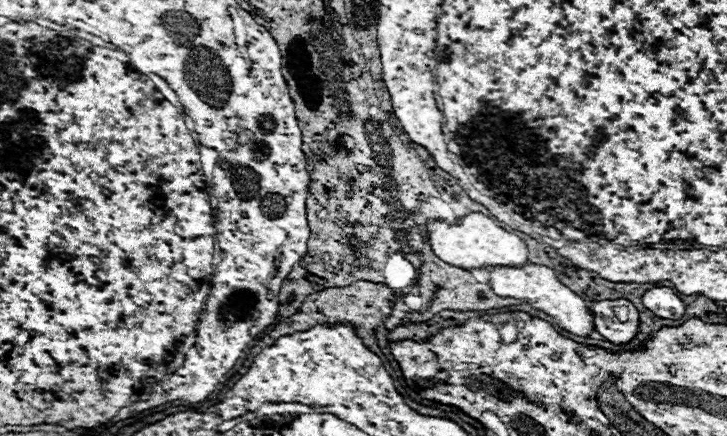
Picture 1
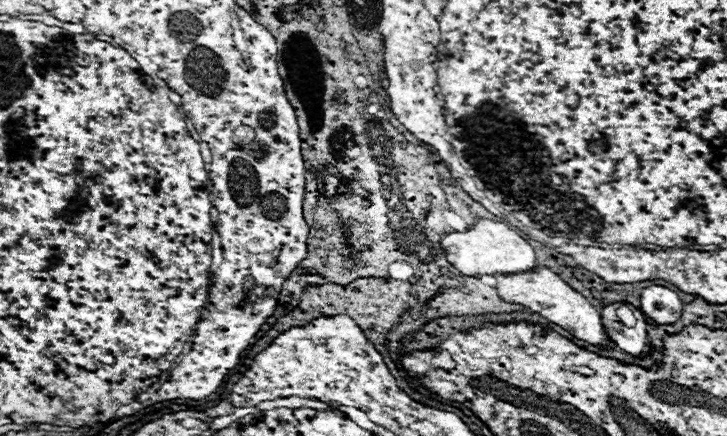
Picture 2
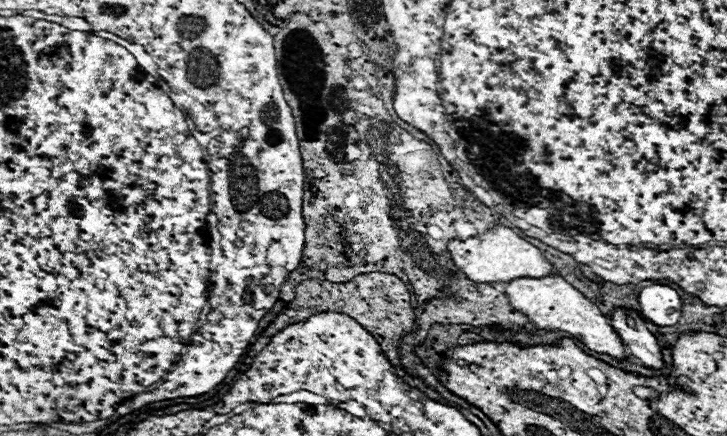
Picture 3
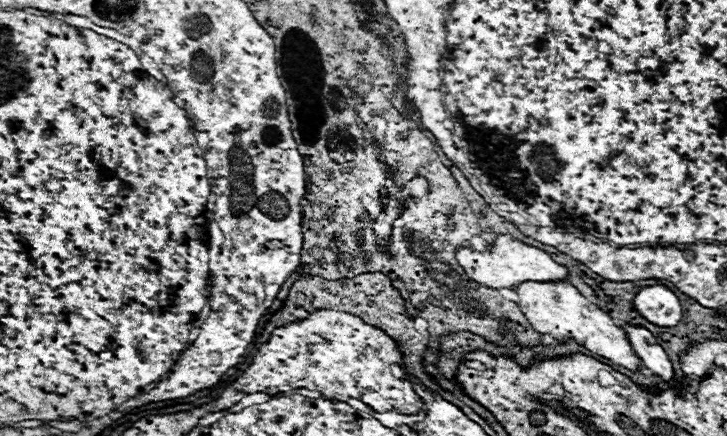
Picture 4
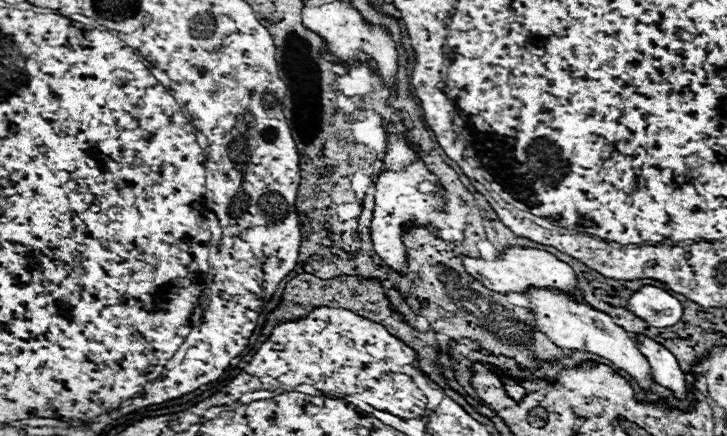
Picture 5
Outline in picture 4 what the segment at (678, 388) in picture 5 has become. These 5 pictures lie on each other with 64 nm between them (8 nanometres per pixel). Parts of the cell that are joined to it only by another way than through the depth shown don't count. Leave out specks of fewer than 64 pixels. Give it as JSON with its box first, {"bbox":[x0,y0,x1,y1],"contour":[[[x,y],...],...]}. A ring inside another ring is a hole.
{"bbox":[624,324,674,382],"contour":[[[626,324],[624,332],[626,332],[626,338],[628,338],[632,350],[642,358],[644,368],[652,370],[656,376],[662,376],[662,380],[666,380],[666,382],[674,378],[672,362],[668,360],[668,354],[664,352],[664,348],[650,334],[650,330],[646,330],[644,326]]]}

